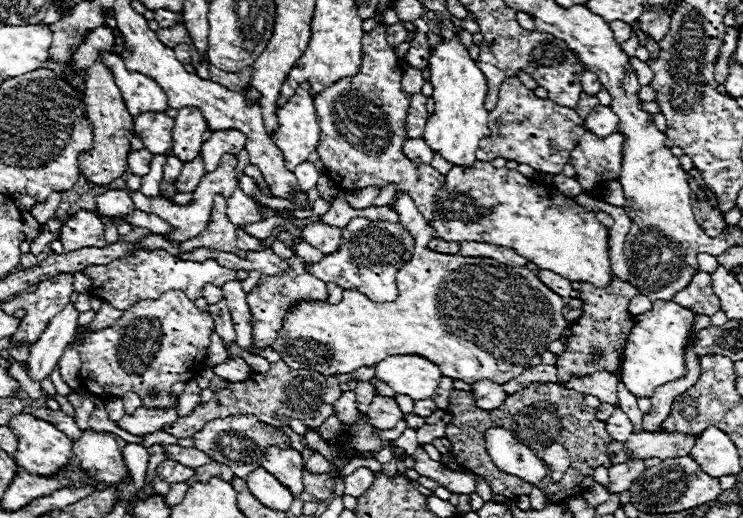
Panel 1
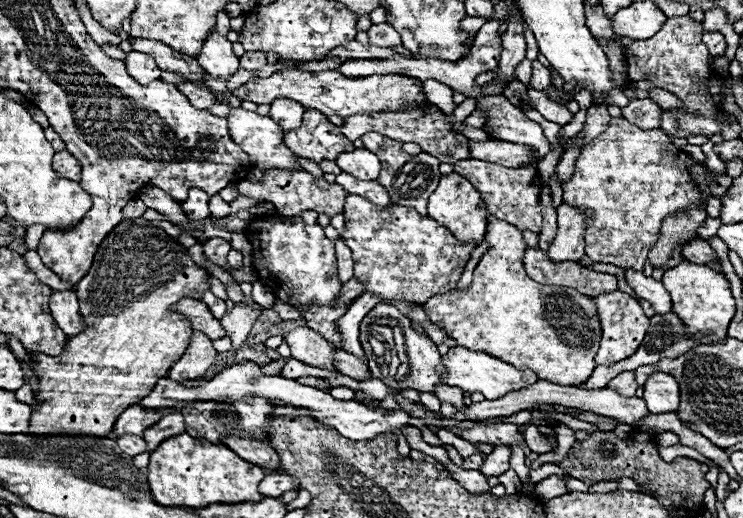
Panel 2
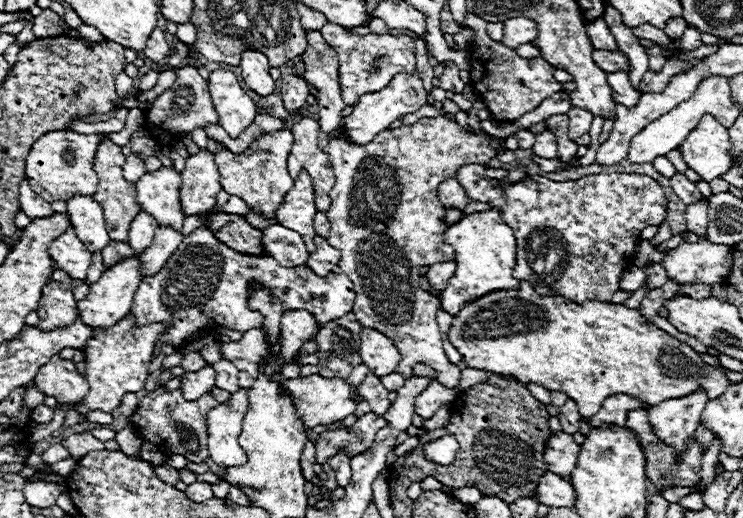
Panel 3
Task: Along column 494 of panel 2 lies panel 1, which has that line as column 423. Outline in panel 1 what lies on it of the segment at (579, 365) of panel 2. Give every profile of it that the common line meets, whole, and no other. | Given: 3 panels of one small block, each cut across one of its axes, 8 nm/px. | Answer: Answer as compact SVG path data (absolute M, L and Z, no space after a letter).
M402 194L396 202L396 212L400 214L400 224L404 224L404 228L412 234L416 246L414 246L414 254L412 254L412 260L398 272L398 278L396 278L396 284L398 284L398 298L394 302L370 302L364 294L356 292L356 290L346 290L342 300L338 304L328 304L328 302L300 302L298 306L294 306L286 318L284 318L284 328L280 330L276 342L272 344L274 350L278 350L282 354L282 360L292 366L292 368L304 368L304 370L316 370L320 374L346 374L346 372L352 372L356 368L362 368L362 366L374 366L376 362L384 360L386 356L392 356L392 354L420 354L422 358L428 358L430 362L436 362L436 366L440 366L442 374L444 376L450 376L450 378L458 378L458 380L464 380L468 384L474 384L478 380L492 380L492 382L508 382L512 380L518 372L522 372L524 368L528 366L536 366L540 364L540 356L548 350L548 344L558 340L560 338L560 332L564 332L570 322L564 318L562 314L562 306L564 306L564 298L560 298L556 292L548 290L548 286L544 286L544 282L540 282L540 278L526 266L504 266L492 258L466 258L466 256L460 256L460 254L438 254L434 250L428 248L428 242L432 240L432 226L422 218L422 214L418 212L418 208L414 206L412 198Z

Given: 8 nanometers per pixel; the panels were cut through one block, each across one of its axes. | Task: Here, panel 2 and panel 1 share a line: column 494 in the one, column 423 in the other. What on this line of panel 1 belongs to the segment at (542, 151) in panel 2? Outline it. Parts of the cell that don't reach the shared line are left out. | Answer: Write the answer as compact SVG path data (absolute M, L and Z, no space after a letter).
M414 94L410 100L410 110L408 110L408 118L406 118L408 138L424 138L424 126L428 120L426 100L428 98L422 94Z

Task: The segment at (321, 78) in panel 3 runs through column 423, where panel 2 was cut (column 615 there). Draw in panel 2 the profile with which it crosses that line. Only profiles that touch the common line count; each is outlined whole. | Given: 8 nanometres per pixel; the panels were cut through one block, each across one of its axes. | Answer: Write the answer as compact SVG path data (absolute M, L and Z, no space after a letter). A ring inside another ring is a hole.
M612 118L608 130L580 150L574 174L562 188L564 204L584 208L588 214L586 256L622 270L644 268L648 250L660 238L664 218L692 206L706 208L712 196L704 162L676 148L660 128L640 130L624 118ZM620 290L592 296L592 302L596 304L598 316L602 322L602 340L600 340L600 348L596 352L596 362L602 366L612 366L612 364L628 358L628 354L638 350L638 346L644 340L646 330L650 326L650 318L644 316L638 300L634 300L632 296L628 296Z

